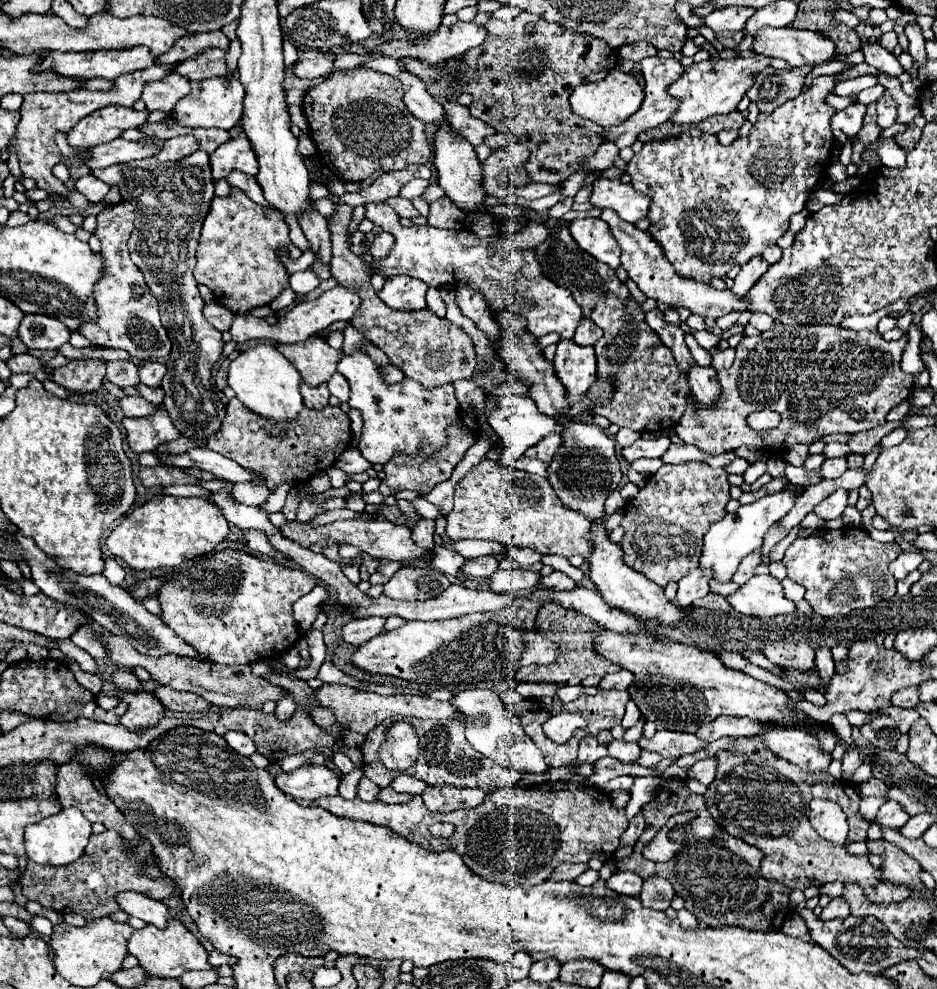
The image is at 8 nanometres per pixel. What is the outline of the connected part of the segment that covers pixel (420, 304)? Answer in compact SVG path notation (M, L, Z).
M392 276L386 280L378 296L394 310L420 310L426 308L426 290L428 286L422 284L422 280L414 280L410 276Z

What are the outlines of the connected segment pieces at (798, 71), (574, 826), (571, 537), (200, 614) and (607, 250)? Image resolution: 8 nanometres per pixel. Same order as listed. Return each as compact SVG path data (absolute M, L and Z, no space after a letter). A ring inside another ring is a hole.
M766 68L758 74L758 80L748 92L748 98L758 106L760 112L772 114L780 104L784 104L786 100L794 100L794 96L800 94L804 78L810 70L812 68Z
M544 782L530 786L526 790L522 788L502 788L498 792L492 792L486 796L486 800L472 808L472 810L458 810L450 813L428 812L422 800L410 800L404 804L384 804L384 802L362 802L358 798L354 800L344 800L340 796L334 798L322 798L314 802L298 800L302 806L322 806L324 810L332 812L334 816L340 818L350 818L350 820L364 820L370 824L380 824L388 826L392 832L398 836L404 836L406 840L432 850L432 852L444 852L444 850L456 850L460 852L464 864L478 876L490 882L500 882L506 886L536 886L542 884L550 878L550 874L556 870L558 864L562 862L588 862L598 848L602 848L604 858L612 856L614 850L618 848L620 834L628 828L628 820L624 816L624 810L616 810L610 804L610 798L606 792L602 792L596 786L590 784L576 784L576 782ZM437 822L452 822L456 824L456 834L450 836L450 840L440 840L432 838L428 832L428 824Z
M482 458L480 464L476 464L454 488L454 510L446 514L446 534L452 540L462 538L478 538L478 540L494 540L504 546L516 546L516 548L530 548L538 554L558 554L564 558L570 558L574 554L580 554L584 558L590 556L594 550L592 542L588 540L592 520L584 516L582 512L566 508L554 494L554 488L550 482L542 476L528 476L526 472L512 470L502 466L500 462Z
M232 548L196 558L190 564L190 572L188 568L182 568L166 572L164 578L166 582L162 584L158 594L154 594L162 608L162 622L198 654L226 666L252 664L256 660L276 660L282 656L282 652L290 650L298 642L298 636L302 636L292 616L292 604L306 596L318 584L318 580L304 570L288 568L270 560L266 562L244 550Z
M578 218L570 222L570 234L582 250L590 252L610 268L620 266L620 244L614 240L610 226L602 218Z

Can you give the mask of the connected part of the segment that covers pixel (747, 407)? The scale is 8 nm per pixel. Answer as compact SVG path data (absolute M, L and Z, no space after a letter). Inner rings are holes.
M776 322L774 328L758 336L744 336L736 348L734 364L728 370L722 370L722 392L718 408L706 408L706 424L688 424L688 444L698 446L710 456L724 454L740 446L766 452L782 452L794 444L812 444L828 434L856 434L882 426L890 408L908 400L914 390L914 374L906 374L900 370L900 358L906 346L908 336L886 342L882 336L870 330L854 332L840 326L820 324L784 326ZM768 408L782 416L780 424L772 430L752 430L746 424L748 414Z

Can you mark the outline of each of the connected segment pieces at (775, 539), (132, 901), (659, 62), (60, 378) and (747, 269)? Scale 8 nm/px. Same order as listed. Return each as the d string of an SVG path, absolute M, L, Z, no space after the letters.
M766 532L764 536L764 554L762 554L762 564L770 562L770 552L772 548L786 536L786 532Z
M120 892L118 894L118 904L120 904L120 910L128 912L130 916L142 918L148 924L154 924L158 928L168 926L170 910L166 908L164 902L146 898L146 896L136 894L136 892Z
M652 56L652 58L645 58L640 61L641 73L645 80L644 93L645 98L640 106L638 112L634 112L630 118L626 118L622 124L614 126L614 128L606 128L606 140L612 140L616 142L618 148L626 148L626 146L632 146L636 136L644 130L650 130L650 128L656 128L660 124L664 124L666 120L670 120L670 116L676 112L676 108L680 106L678 100L674 100L666 90L668 86L678 80L678 76L682 76L684 68L682 64L678 62L678 70L676 70L676 60L674 58L660 58L660 56Z
M78 358L68 360L68 364L56 368L52 378L72 392L92 394L100 388L104 374L106 374L106 360Z
M762 256L750 258L746 264L742 264L740 274L734 278L732 292L734 292L736 296L746 296L748 290L758 282L758 278L768 270L768 266L770 266L770 264L768 264Z

